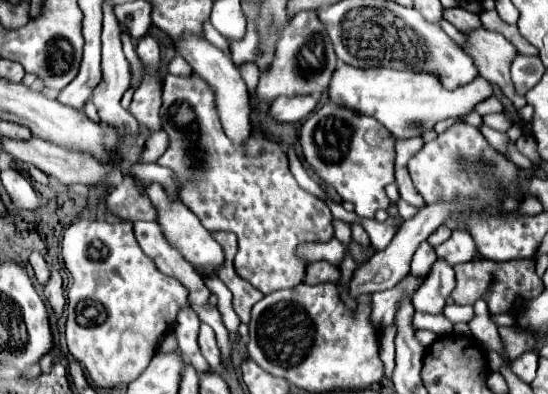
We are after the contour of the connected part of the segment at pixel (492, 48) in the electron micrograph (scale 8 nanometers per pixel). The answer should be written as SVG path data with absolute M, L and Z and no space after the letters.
M479 27L479 31L469 31L463 35L465 35L465 43L461 45L461 49L471 55L479 75L499 85L501 91L513 101L515 109L525 107L527 101L515 95L513 81L509 75L509 65L517 55L515 47L501 33L489 31L485 27Z

